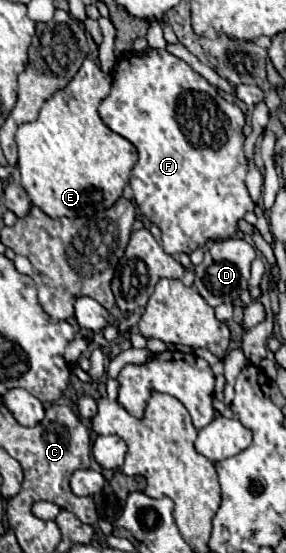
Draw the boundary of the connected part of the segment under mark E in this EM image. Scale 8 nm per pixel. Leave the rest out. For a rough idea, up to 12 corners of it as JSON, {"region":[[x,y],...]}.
{"region":[[86,58],[16,132],[22,186],[50,218],[112,208],[136,148],[98,114]]}

